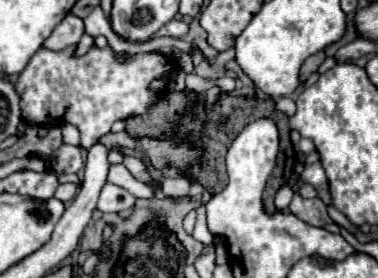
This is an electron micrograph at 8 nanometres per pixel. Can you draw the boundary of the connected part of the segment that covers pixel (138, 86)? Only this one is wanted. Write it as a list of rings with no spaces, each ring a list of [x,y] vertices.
[[[74,47],[58,53],[38,49],[16,83],[18,91],[22,91],[24,121],[36,125],[54,125],[58,119],[62,123],[72,123],[80,129],[84,149],[108,133],[116,119],[144,113],[146,107],[158,99],[158,93],[148,89],[150,79],[176,67],[168,57],[154,53],[132,55],[130,63],[118,63],[110,47],[92,47],[84,57],[74,57],[72,51]]]

